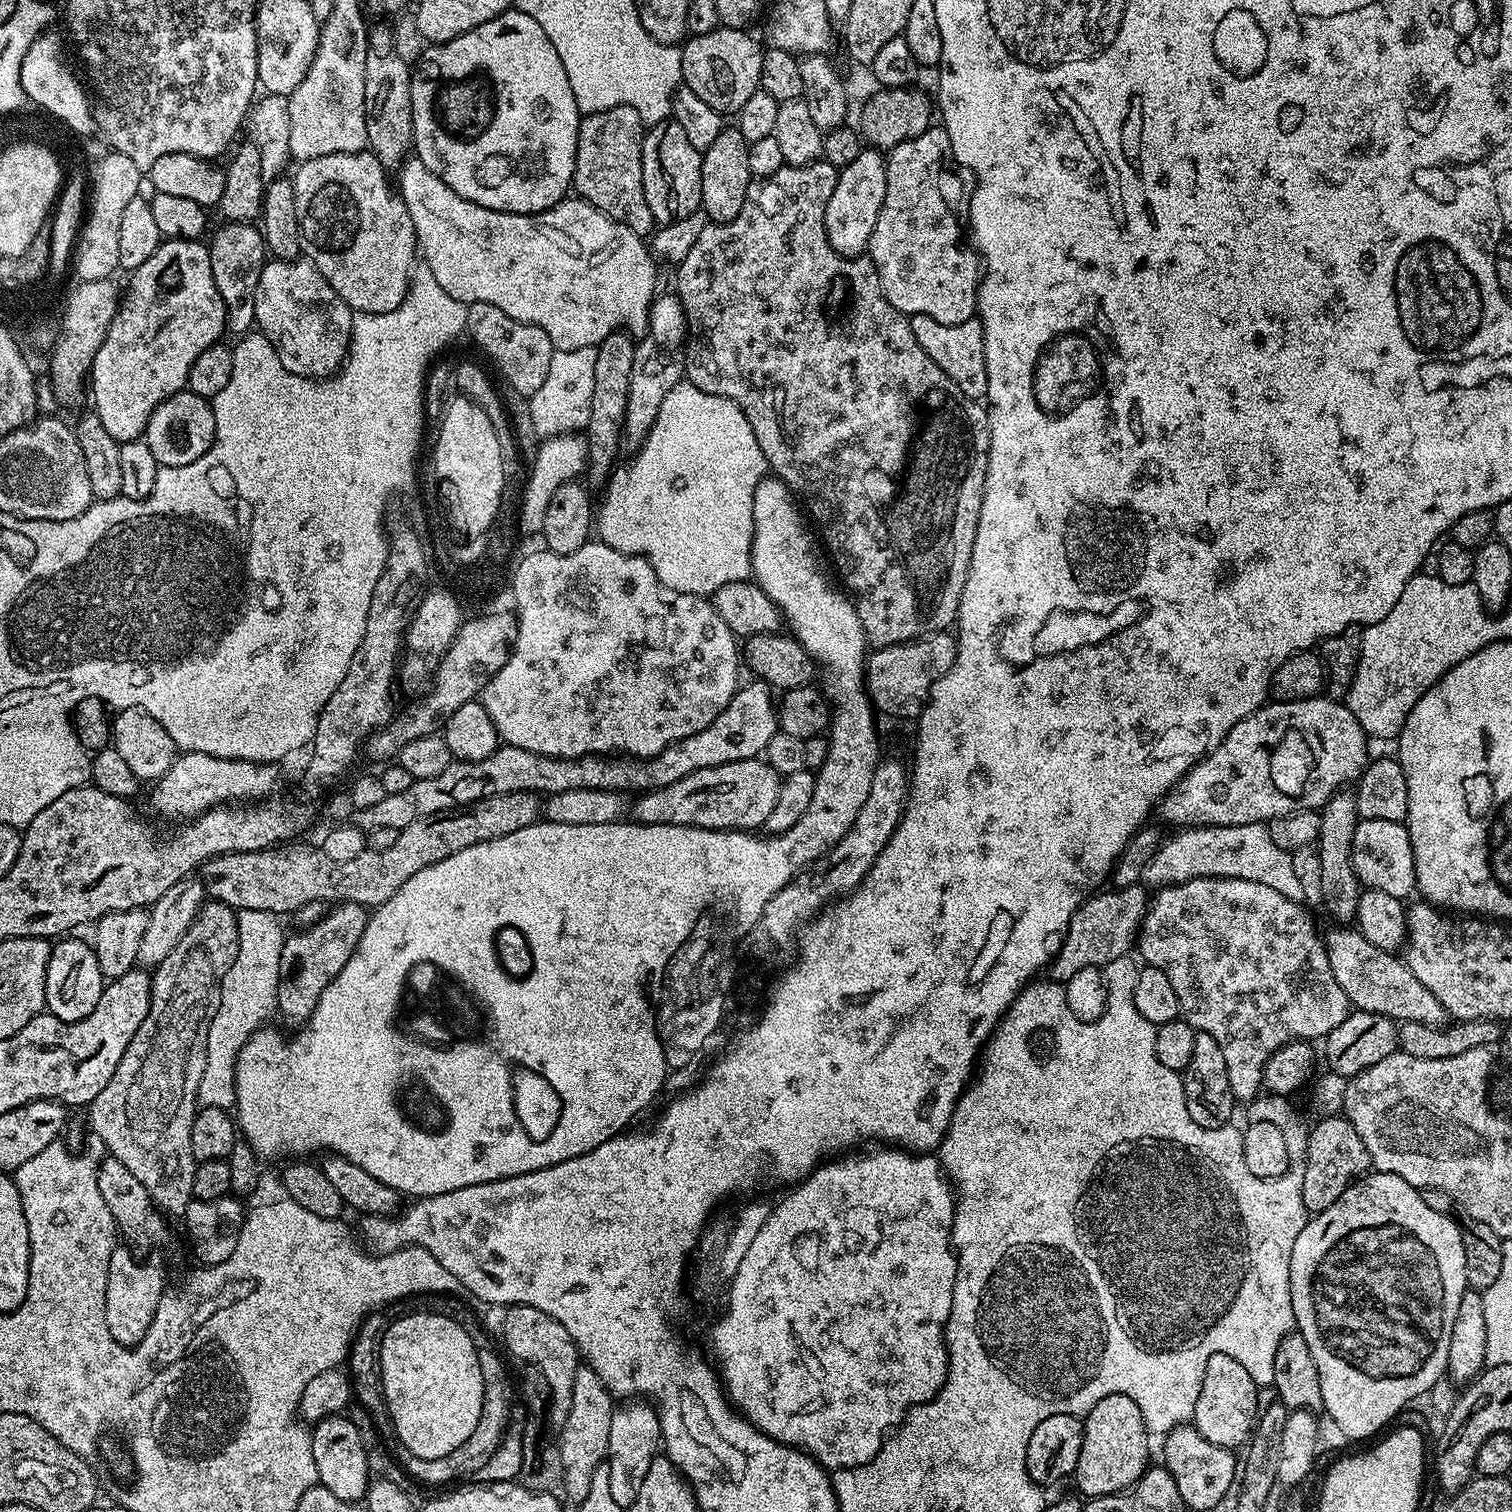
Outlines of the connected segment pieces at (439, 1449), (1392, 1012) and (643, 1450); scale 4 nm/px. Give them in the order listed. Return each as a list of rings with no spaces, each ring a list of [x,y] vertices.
[[[436,1310],[416,1312],[401,1320],[393,1319],[381,1338],[378,1371],[388,1413],[394,1422],[396,1440],[410,1450],[412,1456],[423,1460],[446,1458],[446,1454],[458,1450],[458,1446],[474,1434],[474,1426],[478,1426],[482,1414],[482,1371],[479,1354],[458,1322],[440,1316]]]
[[[1336,926],[1333,929],[1326,936],[1330,968],[1355,1009],[1382,1014],[1400,1024],[1410,1022],[1440,1026],[1449,1019],[1449,1012],[1442,1002],[1426,986],[1422,986],[1418,978],[1414,978],[1399,955],[1374,946],[1374,942],[1367,940],[1355,927]]]
[[[648,1402],[629,1404],[632,1404],[629,1408],[617,1407],[610,1422],[610,1446],[606,1467],[610,1474],[610,1498],[614,1498],[618,1506],[630,1506],[635,1502],[661,1443],[660,1417],[655,1407]]]

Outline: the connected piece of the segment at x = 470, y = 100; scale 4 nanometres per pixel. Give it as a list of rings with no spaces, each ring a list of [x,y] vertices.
[[[509,10],[494,17],[490,22],[482,22],[482,26],[450,42],[425,47],[420,60],[412,68],[410,102],[414,110],[412,142],[415,155],[438,179],[446,182],[446,186],[450,186],[454,194],[478,206],[486,206],[495,212],[513,212],[523,216],[545,212],[547,208],[554,207],[569,195],[573,187],[572,175],[576,169],[576,143],[582,113],[574,102],[574,90],[570,90],[570,78],[566,78],[566,70],[562,66],[562,58],[558,58],[558,50],[554,50],[550,38],[542,34],[542,26],[538,26],[538,22],[530,18],[530,14],[519,10]]]

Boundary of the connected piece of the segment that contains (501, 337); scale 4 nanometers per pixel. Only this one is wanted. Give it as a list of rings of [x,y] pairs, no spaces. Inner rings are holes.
[[[478,302],[468,305],[467,335],[476,339],[476,344],[500,367],[500,372],[507,384],[518,390],[519,394],[532,397],[546,382],[546,374],[550,374],[553,347],[546,330],[533,324],[518,322],[506,314],[506,310],[498,310],[498,306],[490,306],[490,302]]]

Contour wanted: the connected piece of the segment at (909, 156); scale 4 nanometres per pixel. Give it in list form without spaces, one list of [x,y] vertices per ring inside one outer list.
[[[930,126],[922,134],[918,134],[914,138],[910,138],[906,142],[902,142],[898,146],[894,146],[886,156],[888,169],[886,170],[886,198],[882,198],[882,210],[878,210],[878,222],[874,226],[874,230],[868,239],[868,247],[866,255],[869,260],[874,262],[874,266],[878,270],[878,278],[882,290],[886,294],[886,298],[890,302],[890,306],[894,306],[899,312],[907,314],[909,317],[918,314],[926,314],[930,318],[938,318],[938,322],[946,322],[947,324],[961,324],[967,320],[973,319],[977,315],[976,296],[980,292],[980,278],[982,275],[982,261],[979,255],[974,254],[971,247],[964,248],[964,244],[960,241],[960,224],[962,228],[962,220],[956,217],[954,209],[948,205],[948,200],[944,197],[944,192],[940,189],[940,183],[948,176],[948,171],[954,168],[952,161],[952,147],[950,146],[950,134],[943,126]]]

